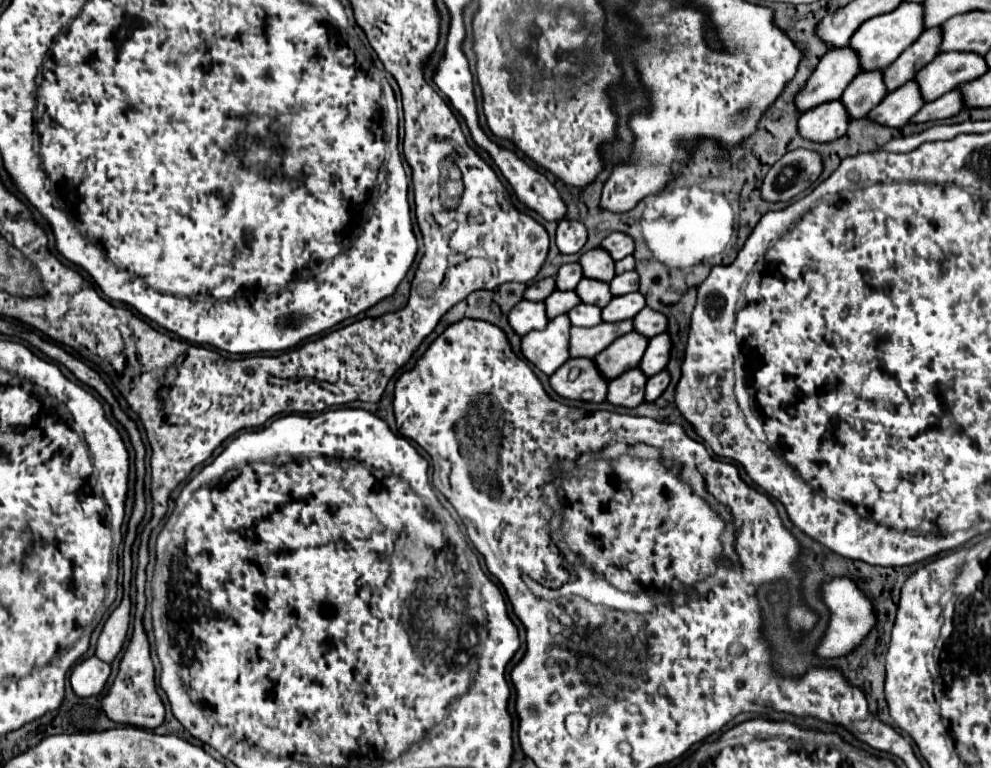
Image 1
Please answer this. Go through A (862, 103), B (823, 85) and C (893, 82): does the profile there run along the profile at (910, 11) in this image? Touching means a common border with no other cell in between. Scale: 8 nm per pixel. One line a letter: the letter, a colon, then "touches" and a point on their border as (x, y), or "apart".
A: touches (873, 70)
B: touches (857, 54)
C: touches (905, 49)

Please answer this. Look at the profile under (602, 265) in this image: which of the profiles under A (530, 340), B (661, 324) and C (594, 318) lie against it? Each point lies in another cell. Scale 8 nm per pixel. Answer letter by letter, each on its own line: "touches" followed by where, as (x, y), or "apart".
A: apart
B: apart
C: apart

